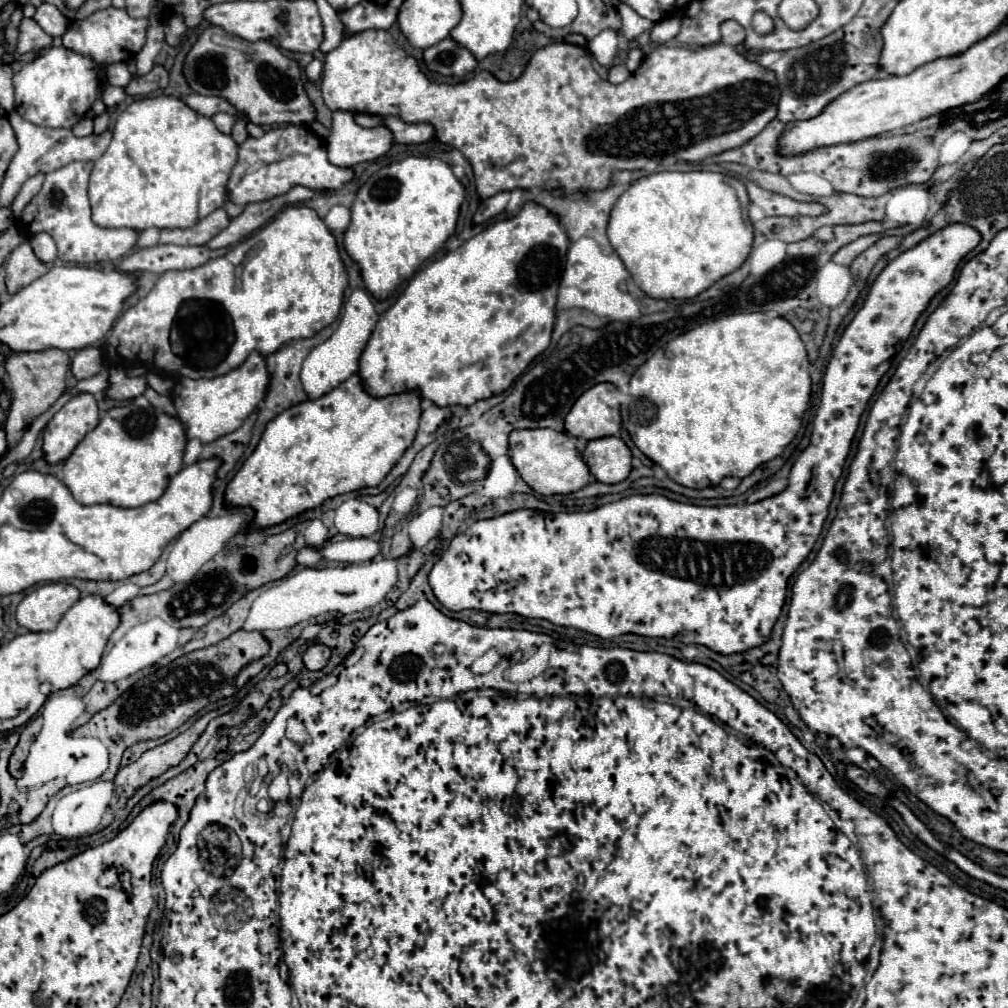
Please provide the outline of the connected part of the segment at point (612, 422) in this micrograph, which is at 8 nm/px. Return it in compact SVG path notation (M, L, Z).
M613 383L587 389L565 417L565 431L581 439L601 439L621 431L621 393Z

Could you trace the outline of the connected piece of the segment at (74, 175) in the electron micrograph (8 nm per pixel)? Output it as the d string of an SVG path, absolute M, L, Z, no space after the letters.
M73 161L57 171L45 175L41 191L25 205L21 213L21 229L27 237L41 231L49 233L59 249L59 259L63 263L91 265L101 261L115 261L127 255L137 243L135 229L103 229L91 221L91 205L87 197L87 185L91 175L91 161Z

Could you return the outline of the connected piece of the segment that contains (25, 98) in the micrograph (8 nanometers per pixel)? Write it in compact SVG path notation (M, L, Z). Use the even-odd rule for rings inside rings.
M51 47L35 61L21 67L19 73L13 75L15 89L15 107L17 113L41 127L65 127L73 129L85 113L91 109L97 99L97 65L65 47Z

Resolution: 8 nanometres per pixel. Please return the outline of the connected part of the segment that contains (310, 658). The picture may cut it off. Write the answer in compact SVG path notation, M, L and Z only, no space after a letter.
M315 643L315 645L311 645L311 647L305 651L305 655L303 655L303 663L305 663L307 669L317 671L317 669L323 669L323 667L327 665L329 657L331 657L331 649L329 649L327 645Z

